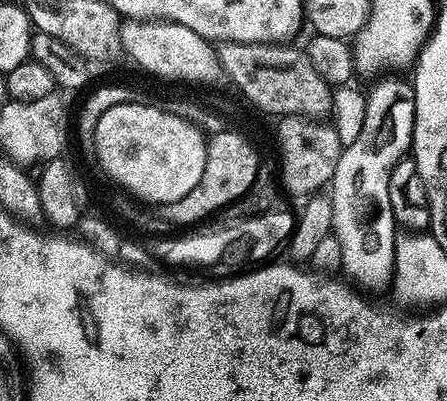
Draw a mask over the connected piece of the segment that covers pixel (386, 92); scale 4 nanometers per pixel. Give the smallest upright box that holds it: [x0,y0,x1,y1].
[331,77,415,292]

